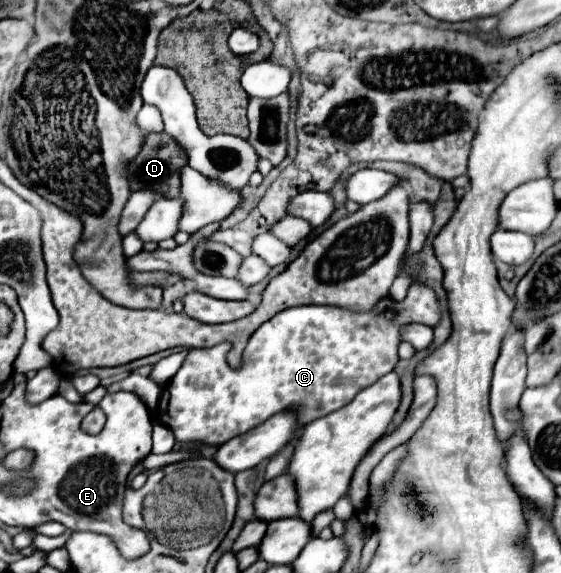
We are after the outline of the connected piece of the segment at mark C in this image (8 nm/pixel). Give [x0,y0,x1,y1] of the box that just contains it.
[156,283,440,445]

